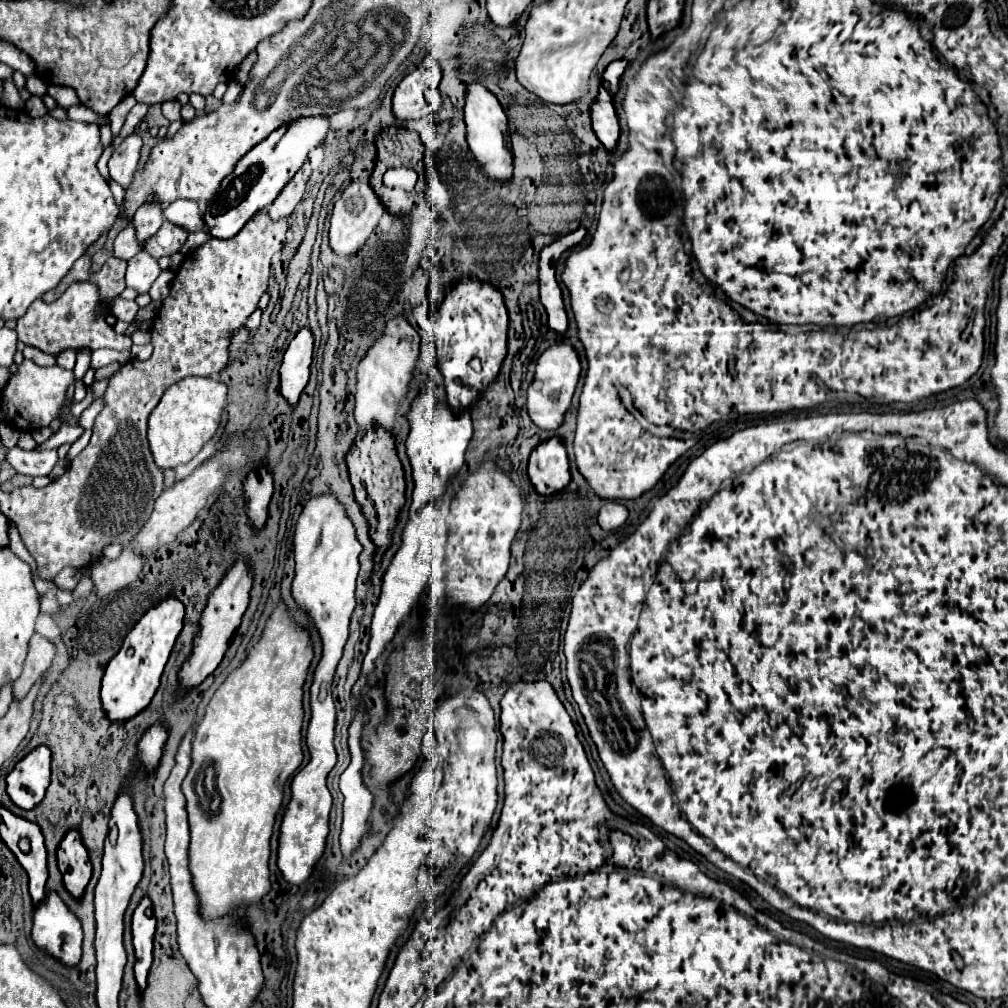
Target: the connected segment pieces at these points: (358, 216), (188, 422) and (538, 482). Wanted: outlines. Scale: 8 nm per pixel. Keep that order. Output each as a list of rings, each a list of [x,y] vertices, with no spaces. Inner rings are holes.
[[[352,182],[342,192],[342,198],[334,204],[334,212],[330,216],[330,246],[332,246],[332,250],[344,258],[358,254],[364,248],[364,244],[368,242],[368,238],[374,234],[382,214],[384,214],[384,206],[380,204],[372,186],[366,182]]]
[[[194,376],[172,384],[164,392],[160,404],[152,410],[152,416],[148,420],[148,440],[154,462],[162,470],[176,468],[178,464],[188,464],[202,450],[202,446],[216,434],[226,404],[228,386],[220,380]]]
[[[554,436],[540,442],[528,462],[528,478],[534,484],[538,494],[554,494],[568,486],[570,470],[568,470],[568,452],[562,438]]]

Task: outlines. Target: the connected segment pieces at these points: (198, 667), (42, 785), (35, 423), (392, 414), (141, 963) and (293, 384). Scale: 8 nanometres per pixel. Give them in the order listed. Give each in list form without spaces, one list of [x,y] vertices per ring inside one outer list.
[[[236,564],[236,568],[232,568],[232,572],[228,572],[228,576],[220,582],[220,588],[216,588],[216,592],[212,592],[212,598],[208,600],[208,608],[204,610],[204,616],[200,618],[200,632],[194,640],[194,652],[180,672],[182,686],[190,688],[190,686],[200,684],[222,662],[224,652],[226,652],[232,636],[236,634],[236,628],[240,626],[240,618],[246,612],[250,588],[252,588],[250,570],[244,568],[244,564]]]
[[[46,746],[34,748],[22,758],[6,778],[6,792],[16,806],[30,810],[44,798],[50,786],[50,750]]]
[[[24,360],[18,368],[18,374],[14,374],[4,390],[4,398],[8,400],[10,408],[10,422],[14,422],[16,428],[44,428],[54,418],[60,422],[66,422],[70,426],[78,426],[78,418],[70,412],[70,402],[66,400],[68,386],[74,382],[74,372],[60,368],[60,366],[38,366],[32,360]]]
[[[394,318],[386,324],[382,338],[368,350],[366,358],[358,366],[358,388],[356,388],[356,422],[360,432],[368,428],[394,430],[400,400],[408,396],[410,382],[414,380],[414,370],[420,358],[420,334],[404,320]]]
[[[144,896],[132,916],[132,938],[134,938],[134,950],[136,950],[134,974],[140,990],[146,988],[146,976],[152,964],[154,932],[156,932],[156,916],[152,910],[152,900]]]
[[[302,328],[290,342],[280,366],[280,394],[290,404],[298,402],[300,392],[308,384],[312,352],[314,352],[314,332],[310,328]]]

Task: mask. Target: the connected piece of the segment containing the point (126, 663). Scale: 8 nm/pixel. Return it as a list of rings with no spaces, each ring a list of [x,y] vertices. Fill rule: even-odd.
[[[162,600],[152,608],[152,612],[144,614],[124,638],[118,654],[108,662],[102,678],[102,706],[110,722],[126,722],[146,710],[160,688],[160,680],[164,674],[164,666],[170,658],[170,652],[182,632],[184,626],[184,604],[180,600]]]

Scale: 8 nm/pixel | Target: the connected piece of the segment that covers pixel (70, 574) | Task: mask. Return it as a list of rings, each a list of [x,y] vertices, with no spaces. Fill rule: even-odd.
[[[64,568],[56,578],[54,578],[54,584],[60,588],[60,590],[72,590],[78,580],[80,580],[82,572],[80,570],[74,570],[74,568]]]

